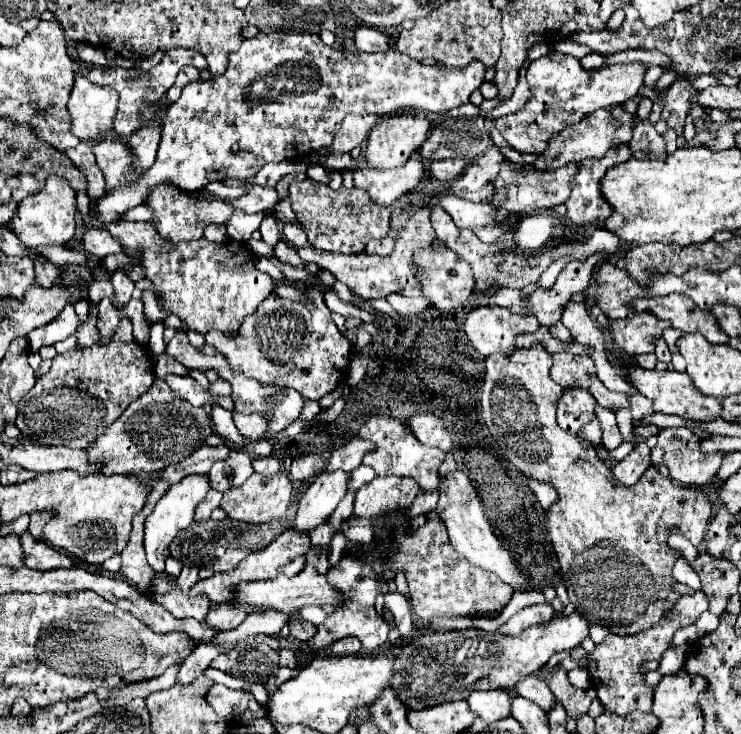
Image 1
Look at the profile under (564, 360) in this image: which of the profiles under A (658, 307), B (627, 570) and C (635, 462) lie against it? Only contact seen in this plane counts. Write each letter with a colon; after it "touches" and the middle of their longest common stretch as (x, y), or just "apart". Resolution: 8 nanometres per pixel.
A: apart
B: touches (550, 375)
C: apart

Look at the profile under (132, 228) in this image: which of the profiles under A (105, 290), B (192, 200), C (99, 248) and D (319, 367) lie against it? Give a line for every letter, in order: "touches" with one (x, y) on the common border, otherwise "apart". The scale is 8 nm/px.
A: apart
B: touches (166, 240)
C: touches (115, 236)
D: touches (253, 312)

